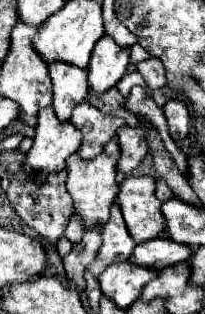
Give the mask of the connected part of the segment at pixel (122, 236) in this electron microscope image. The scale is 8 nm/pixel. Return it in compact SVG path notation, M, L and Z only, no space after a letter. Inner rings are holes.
M114 203L110 207L110 219L102 229L102 245L98 249L96 259L92 261L92 265L88 267L88 271L98 277L106 265L116 263L116 261L126 261L134 249L134 239L128 235L126 223L122 219L122 213L118 209L118 205Z

